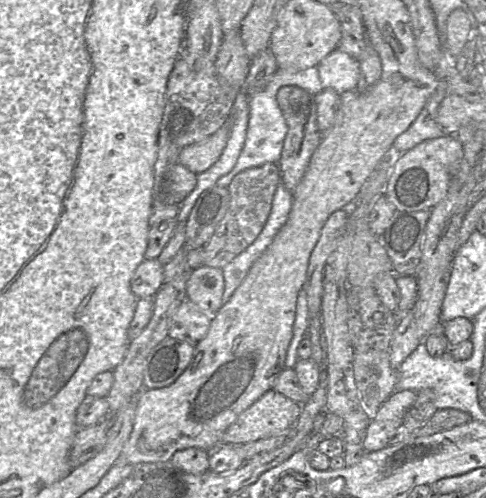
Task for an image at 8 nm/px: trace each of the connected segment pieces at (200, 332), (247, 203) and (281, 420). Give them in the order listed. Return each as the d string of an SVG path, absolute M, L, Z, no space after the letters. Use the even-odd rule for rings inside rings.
M185 299L172 317L168 337L196 345L206 336L210 322L205 313Z
M265 163L261 166L252 167L238 173L228 186L230 201L227 212L218 224L209 242L203 247L203 265L222 269L232 261L238 254L244 251L254 242L263 229L269 216L272 200L277 186L281 183L281 172L278 163Z
M271 389L243 411L225 431L222 444L245 445L284 434L298 421L301 405Z

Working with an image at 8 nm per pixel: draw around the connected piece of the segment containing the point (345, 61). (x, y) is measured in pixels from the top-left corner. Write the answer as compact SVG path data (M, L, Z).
M335 49L320 62L318 72L324 89L333 89L338 94L342 94L346 91L356 90L360 77L360 63L349 54Z

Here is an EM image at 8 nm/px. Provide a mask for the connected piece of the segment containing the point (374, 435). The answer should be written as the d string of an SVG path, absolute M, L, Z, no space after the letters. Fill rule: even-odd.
M413 390L395 391L381 406L376 416L370 420L362 445L366 452L378 451L389 445L396 429L403 424L406 412L416 402L418 393Z

